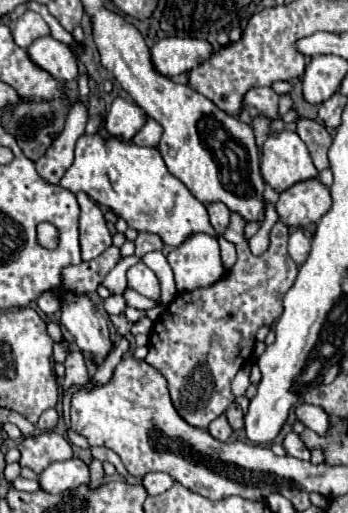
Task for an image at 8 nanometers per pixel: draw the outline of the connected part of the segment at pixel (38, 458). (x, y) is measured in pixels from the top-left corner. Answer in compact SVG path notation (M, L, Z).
M39 433L23 439L19 443L21 467L29 467L35 473L41 473L55 461L65 461L73 457L71 445L65 437L57 433Z

